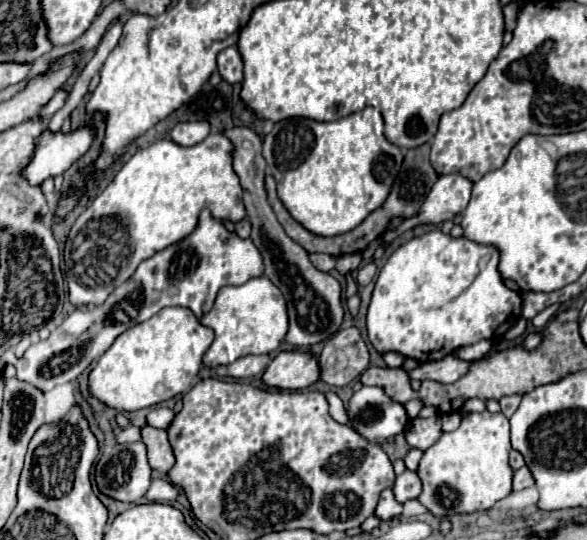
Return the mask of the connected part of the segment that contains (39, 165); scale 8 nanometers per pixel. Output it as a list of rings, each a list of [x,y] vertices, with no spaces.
[[[79,128],[71,134],[45,132],[35,140],[37,150],[31,164],[25,168],[29,184],[43,184],[45,178],[63,174],[79,156],[83,156],[93,142],[91,128]]]

